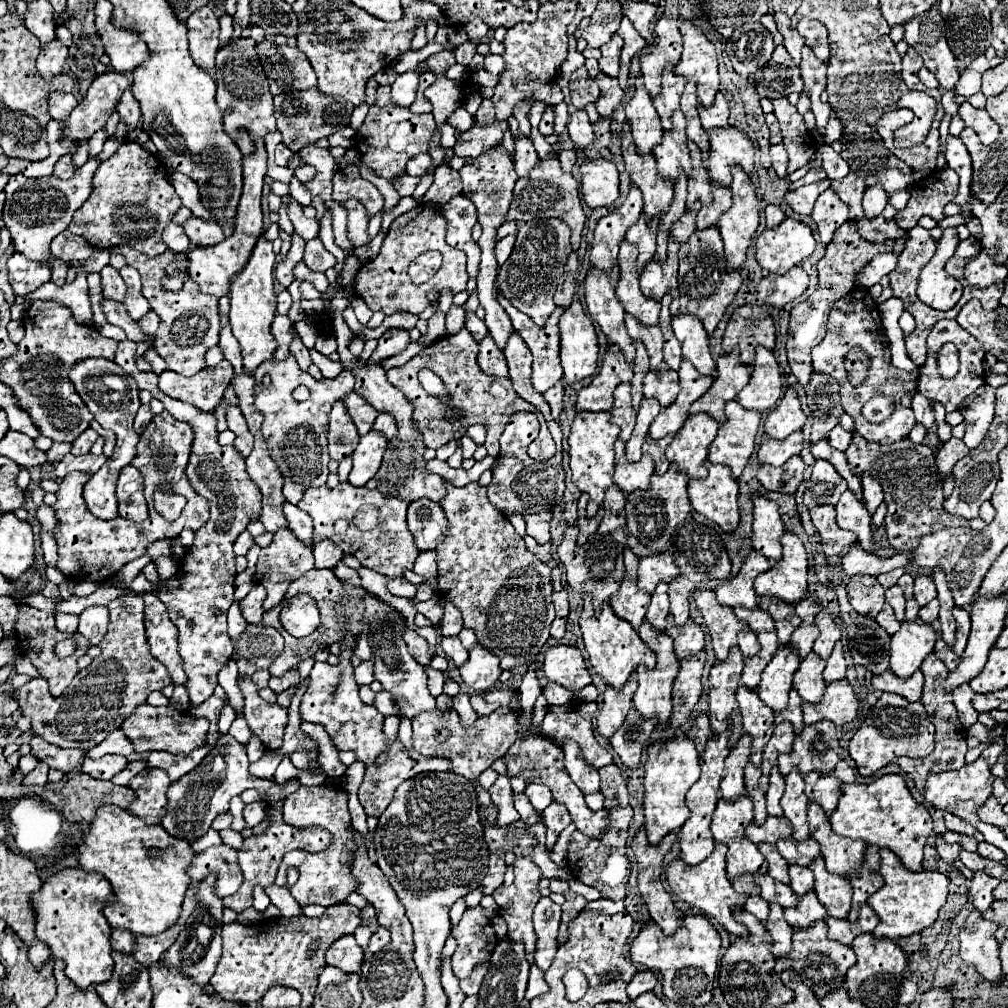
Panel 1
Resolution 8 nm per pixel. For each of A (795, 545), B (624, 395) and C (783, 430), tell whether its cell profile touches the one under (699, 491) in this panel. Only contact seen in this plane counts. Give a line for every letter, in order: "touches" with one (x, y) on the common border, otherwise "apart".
A: apart
B: apart
C: apart

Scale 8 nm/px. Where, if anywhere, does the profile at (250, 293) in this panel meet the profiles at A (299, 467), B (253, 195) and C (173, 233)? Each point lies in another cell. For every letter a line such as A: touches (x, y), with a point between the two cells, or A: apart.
A: touches (263, 363)
B: touches (244, 266)
C: apart

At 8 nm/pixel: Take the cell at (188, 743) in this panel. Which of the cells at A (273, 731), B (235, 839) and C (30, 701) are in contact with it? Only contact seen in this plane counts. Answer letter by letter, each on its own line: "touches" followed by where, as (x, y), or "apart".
A: apart
B: apart
C: touches (131, 713)

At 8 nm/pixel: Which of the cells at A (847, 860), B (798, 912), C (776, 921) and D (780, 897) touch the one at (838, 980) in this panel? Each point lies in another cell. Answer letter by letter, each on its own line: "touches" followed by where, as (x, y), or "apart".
A: apart
B: touches (809, 925)
C: touches (790, 948)
D: apart

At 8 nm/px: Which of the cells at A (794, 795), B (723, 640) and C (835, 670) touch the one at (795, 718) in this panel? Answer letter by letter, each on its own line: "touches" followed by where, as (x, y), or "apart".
A: apart
B: apart
C: apart

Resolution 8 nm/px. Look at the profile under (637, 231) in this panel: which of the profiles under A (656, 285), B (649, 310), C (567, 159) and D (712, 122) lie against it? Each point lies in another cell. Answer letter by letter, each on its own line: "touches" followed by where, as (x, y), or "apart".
A: touches (645, 265)
B: touches (637, 252)
C: apart
D: apart

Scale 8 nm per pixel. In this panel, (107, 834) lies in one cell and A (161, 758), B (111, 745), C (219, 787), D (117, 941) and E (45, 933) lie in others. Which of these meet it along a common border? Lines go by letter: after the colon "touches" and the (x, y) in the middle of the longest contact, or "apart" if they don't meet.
A: apart
B: apart
C: touches (173, 835)
D: touches (124, 928)
E: touches (111, 888)

